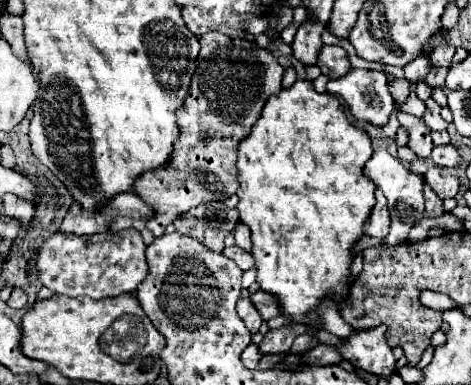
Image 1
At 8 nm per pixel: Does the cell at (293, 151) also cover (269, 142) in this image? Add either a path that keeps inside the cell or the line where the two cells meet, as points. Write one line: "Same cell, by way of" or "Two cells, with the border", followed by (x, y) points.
Same cell, by way of (298, 142)

